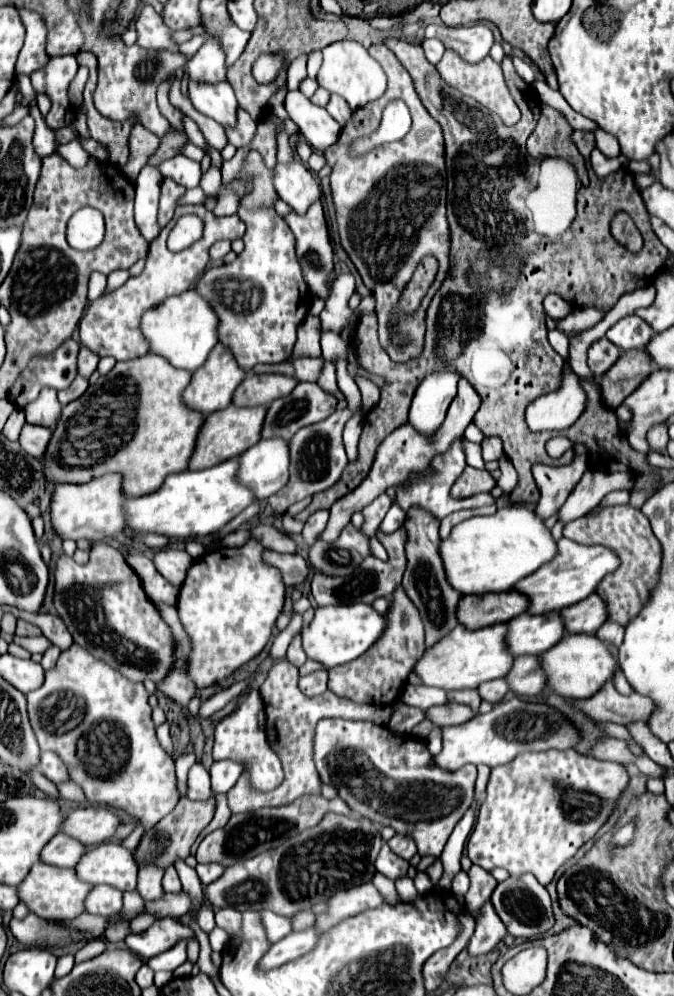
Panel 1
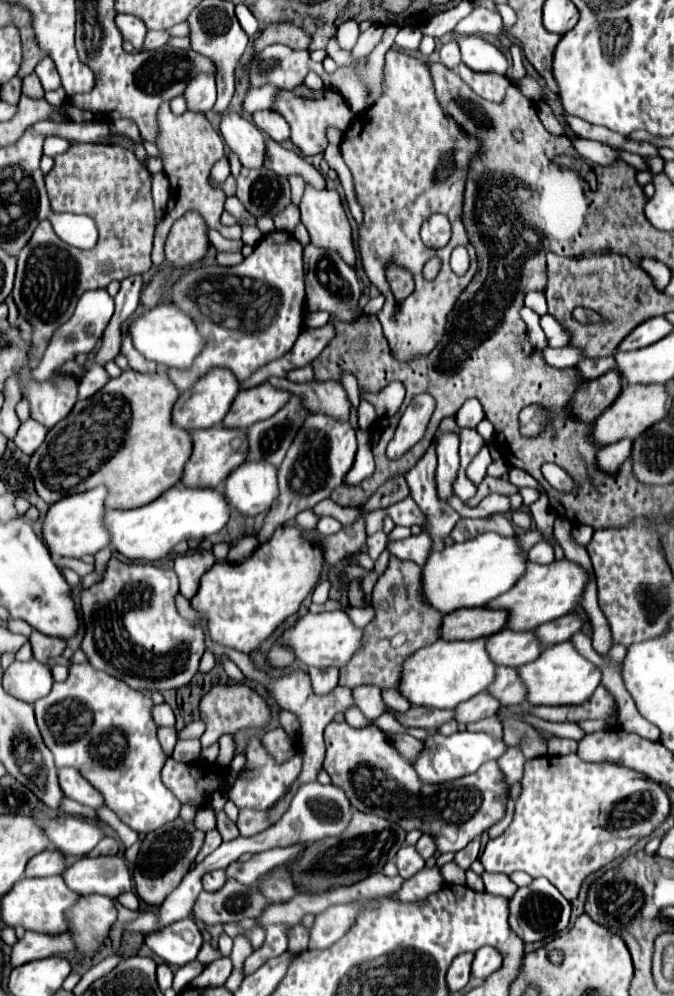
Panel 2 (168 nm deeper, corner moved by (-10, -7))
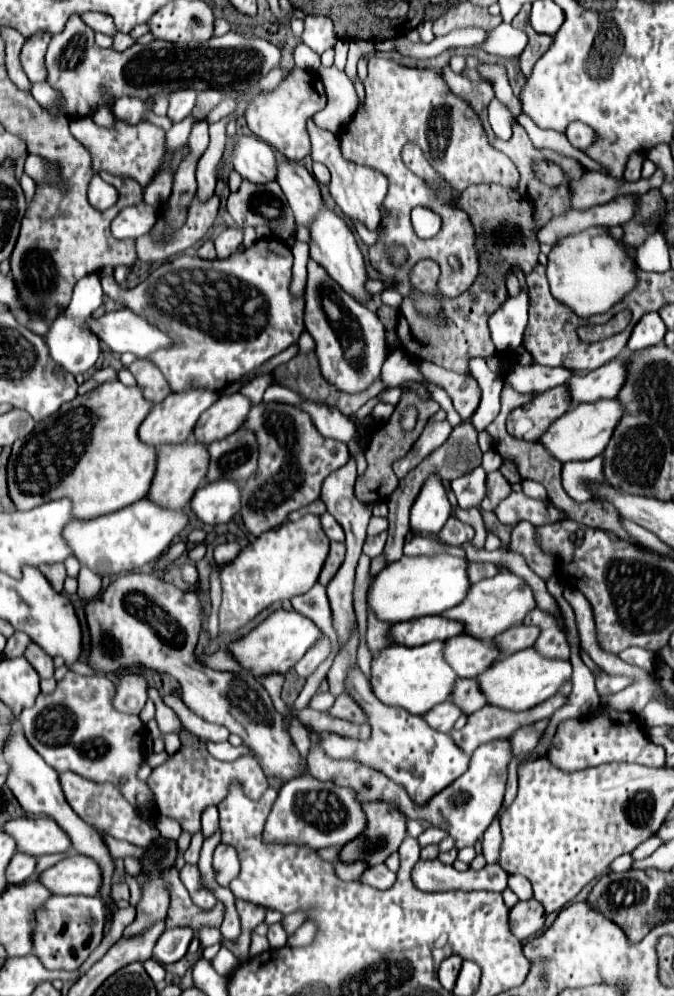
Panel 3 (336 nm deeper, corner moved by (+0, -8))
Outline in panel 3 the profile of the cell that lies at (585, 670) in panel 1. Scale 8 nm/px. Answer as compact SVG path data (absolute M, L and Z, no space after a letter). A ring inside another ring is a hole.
M533 647L517 651L509 657L497 659L489 667L489 671L481 673L477 677L477 685L481 693L485 695L489 705L509 709L509 711L525 711L529 707L535 707L537 703L543 703L545 699L553 697L561 683L571 679L571 663L561 659L547 659L541 657Z

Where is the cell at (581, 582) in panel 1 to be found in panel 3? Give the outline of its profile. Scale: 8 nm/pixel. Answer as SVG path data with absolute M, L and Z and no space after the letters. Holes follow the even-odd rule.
M497 573L491 579L481 579L479 583L473 583L469 587L469 593L465 595L465 599L457 605L451 607L449 611L443 611L445 619L453 619L453 621L461 621L461 625L465 627L463 633L475 637L475 639L493 639L495 635L499 635L501 631L523 623L525 615L529 613L529 609L533 609L537 603L533 599L533 591L529 589L529 585L515 573Z

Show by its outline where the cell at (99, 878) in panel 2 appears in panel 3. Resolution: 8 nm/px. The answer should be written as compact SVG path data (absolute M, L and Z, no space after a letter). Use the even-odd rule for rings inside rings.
M69 855L45 869L39 881L53 895L97 895L101 887L101 869L85 855Z

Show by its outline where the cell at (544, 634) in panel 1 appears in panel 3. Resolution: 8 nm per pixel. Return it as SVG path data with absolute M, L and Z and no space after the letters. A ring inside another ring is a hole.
M457 635L445 641L443 657L453 667L459 677L475 679L481 675L495 659L499 659L499 649L491 641L481 641L469 635Z

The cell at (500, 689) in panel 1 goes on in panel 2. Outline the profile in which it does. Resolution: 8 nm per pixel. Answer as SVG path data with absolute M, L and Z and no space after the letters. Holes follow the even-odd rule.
M483 692L483 694L477 694L475 698L463 702L463 706L457 706L455 712L457 712L457 722L475 722L479 718L489 718L489 716L495 716L501 708L501 702L491 694L491 692Z

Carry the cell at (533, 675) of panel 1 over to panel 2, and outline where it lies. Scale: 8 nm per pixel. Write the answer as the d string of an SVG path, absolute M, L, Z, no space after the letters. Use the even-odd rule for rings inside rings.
M499 668L499 674L495 678L495 686L491 690L503 706L515 706L527 700L527 686L519 678L519 672L515 668Z

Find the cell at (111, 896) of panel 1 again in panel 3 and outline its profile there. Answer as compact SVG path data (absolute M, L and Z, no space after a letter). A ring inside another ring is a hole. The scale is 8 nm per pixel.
M51 895L43 907L35 915L37 923L31 933L33 939L33 953L39 957L43 967L47 969L63 969L63 971L77 971L83 961L95 951L103 939L103 925L105 925L105 911L101 897L87 897L87 895Z

